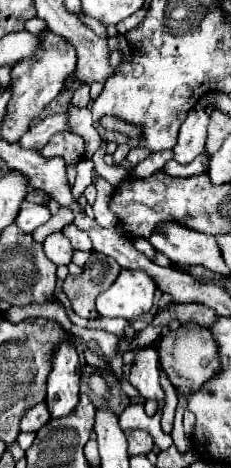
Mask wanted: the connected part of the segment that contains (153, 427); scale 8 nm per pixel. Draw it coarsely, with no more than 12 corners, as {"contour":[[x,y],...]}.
{"contour":[[130,404],[120,414],[120,428],[150,432],[160,448],[172,444],[172,436],[160,430],[160,414],[148,416],[144,404]]}

